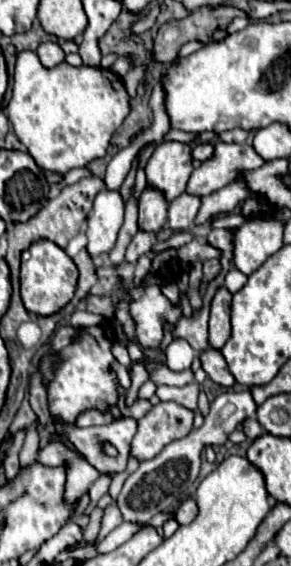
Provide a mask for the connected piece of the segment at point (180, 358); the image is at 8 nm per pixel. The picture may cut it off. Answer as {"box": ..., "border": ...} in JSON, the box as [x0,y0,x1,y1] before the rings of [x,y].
{"box":[166,340,196,372],"border":[[[172,340],[172,344],[166,348],[166,366],[172,372],[182,372],[192,364],[194,356],[196,352],[186,340]]]}

